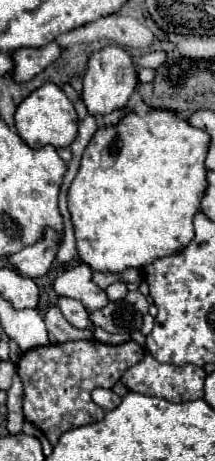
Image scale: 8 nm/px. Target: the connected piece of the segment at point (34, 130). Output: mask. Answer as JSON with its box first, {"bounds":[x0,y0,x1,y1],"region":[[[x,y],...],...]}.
{"bounds":[16,83,78,149],"region":[[[44,83],[40,89],[32,91],[16,109],[16,129],[18,135],[30,145],[32,149],[38,149],[42,145],[54,145],[56,149],[68,147],[76,133],[78,133],[78,117],[74,111],[74,105],[64,95],[64,91],[54,83]]]}

